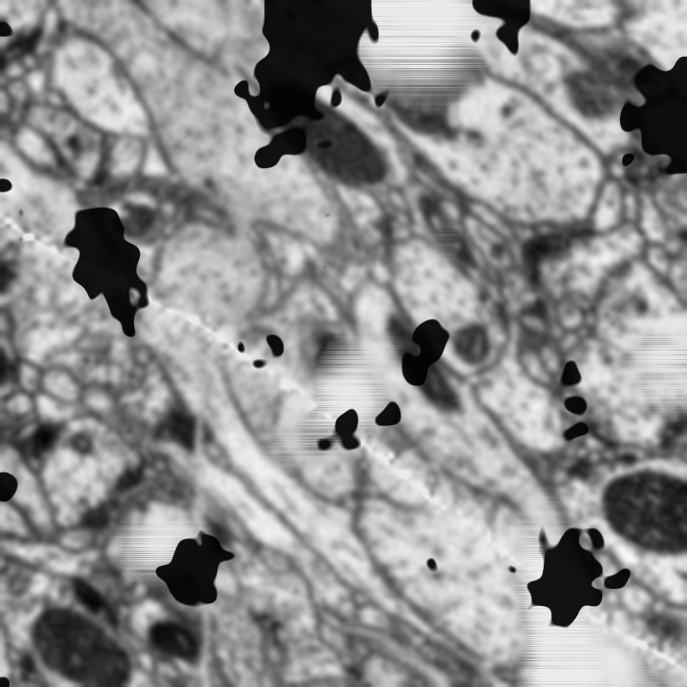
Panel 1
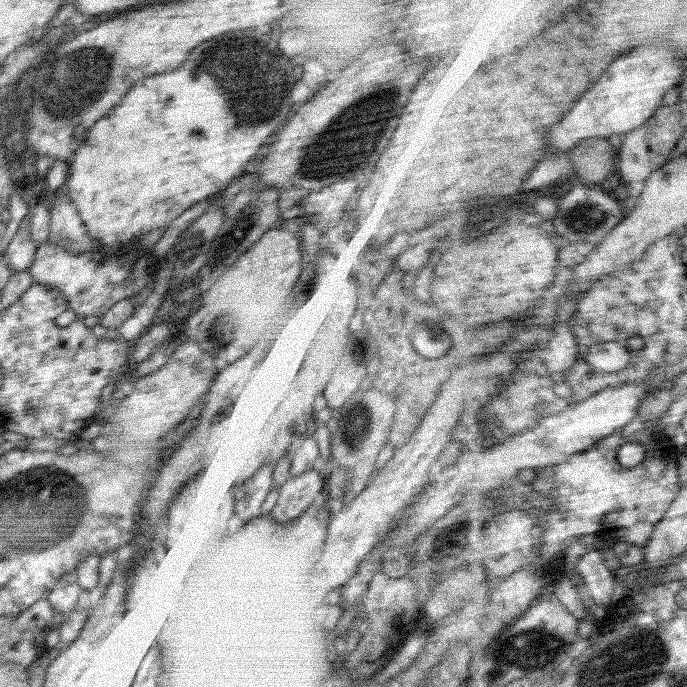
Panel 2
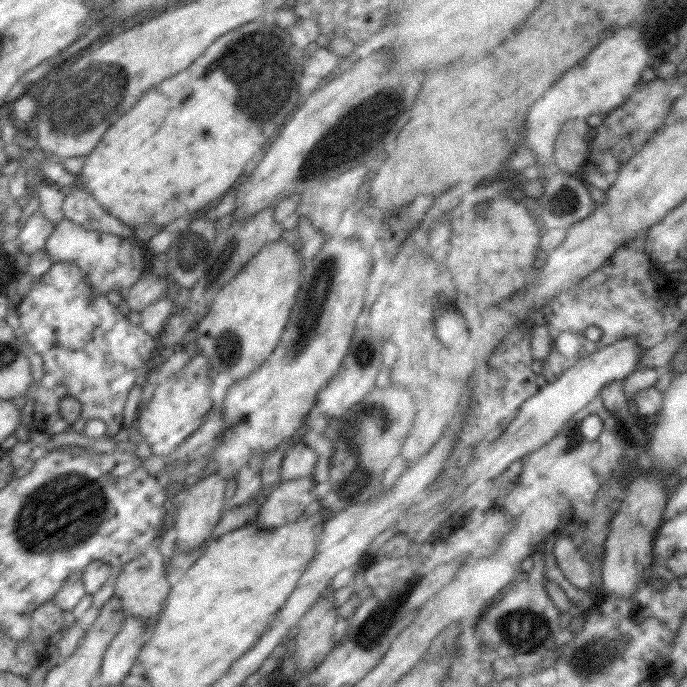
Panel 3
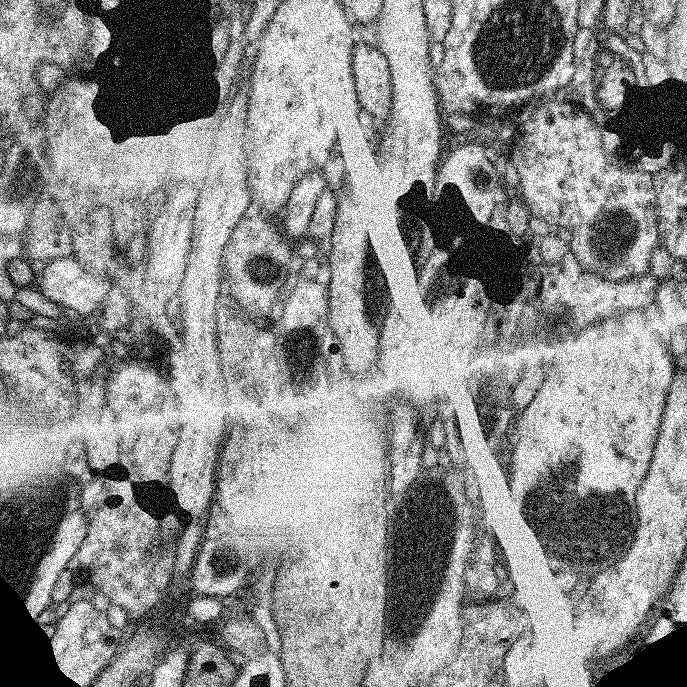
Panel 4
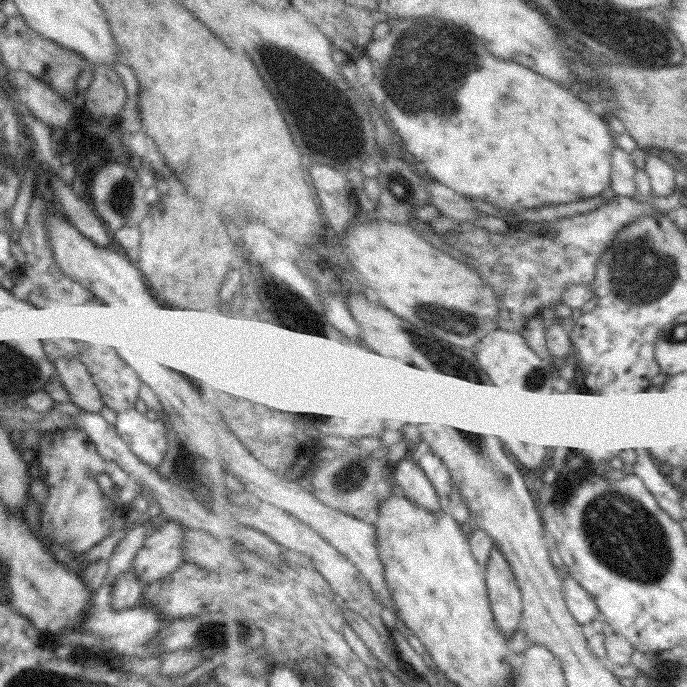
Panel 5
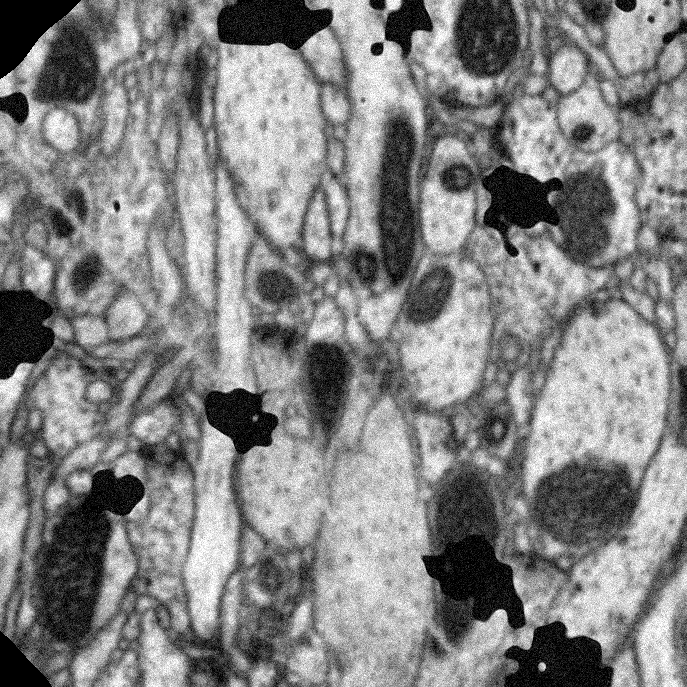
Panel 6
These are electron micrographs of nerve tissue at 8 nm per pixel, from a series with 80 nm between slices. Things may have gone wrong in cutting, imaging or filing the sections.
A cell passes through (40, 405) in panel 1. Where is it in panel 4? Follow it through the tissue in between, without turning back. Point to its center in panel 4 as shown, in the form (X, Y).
(90, 395)

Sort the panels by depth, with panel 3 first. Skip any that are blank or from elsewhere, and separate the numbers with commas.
3, 2, 1, 4, 5, 6

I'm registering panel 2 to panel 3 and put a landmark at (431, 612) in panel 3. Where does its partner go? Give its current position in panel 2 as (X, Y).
(436, 641)

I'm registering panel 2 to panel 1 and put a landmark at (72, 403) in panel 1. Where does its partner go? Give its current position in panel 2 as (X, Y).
(642, 417)

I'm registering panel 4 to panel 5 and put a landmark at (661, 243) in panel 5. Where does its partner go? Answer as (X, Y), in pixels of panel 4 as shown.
(639, 255)

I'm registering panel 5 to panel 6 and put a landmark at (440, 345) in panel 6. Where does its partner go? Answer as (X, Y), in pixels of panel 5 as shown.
(403, 277)

